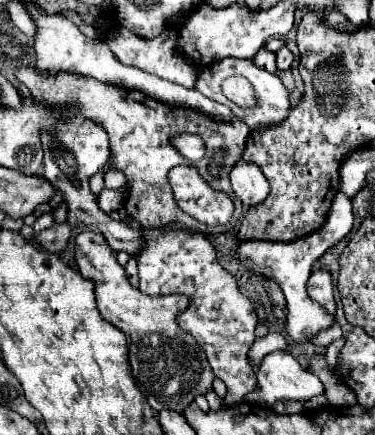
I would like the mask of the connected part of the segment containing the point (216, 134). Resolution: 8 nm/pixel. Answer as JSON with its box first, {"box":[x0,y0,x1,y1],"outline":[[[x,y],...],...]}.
{"box":[16,67,248,235],"outline":[[[18,67],[16,69],[18,81],[22,81],[28,91],[38,97],[46,105],[56,105],[56,107],[66,107],[74,115],[84,115],[104,127],[104,131],[110,137],[110,151],[114,153],[114,161],[118,169],[124,169],[124,175],[128,179],[128,199],[126,199],[126,211],[130,217],[134,217],[144,229],[156,229],[156,227],[170,227],[170,229],[188,229],[188,231],[198,231],[204,235],[212,235],[212,227],[196,221],[194,217],[186,215],[182,209],[178,209],[172,187],[168,183],[168,173],[172,167],[186,163],[186,159],[170,145],[170,137],[178,133],[196,133],[204,139],[206,143],[206,155],[196,161],[196,169],[202,173],[202,177],[212,181],[212,177],[206,171],[206,163],[210,161],[214,149],[228,149],[228,163],[222,171],[220,177],[220,191],[228,193],[232,197],[232,189],[228,183],[228,169],[232,169],[238,159],[242,157],[246,137],[248,137],[248,127],[240,121],[234,123],[224,123],[224,121],[212,121],[212,117],[204,113],[196,113],[194,109],[184,109],[184,107],[170,107],[164,105],[162,101],[156,101],[152,97],[146,99],[144,93],[140,91],[130,91],[130,89],[120,89],[102,81],[96,81],[92,77],[78,77],[70,73],[58,73],[58,75],[40,75],[36,69],[26,69]]]}

